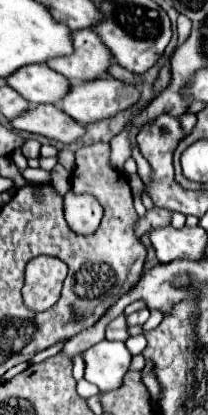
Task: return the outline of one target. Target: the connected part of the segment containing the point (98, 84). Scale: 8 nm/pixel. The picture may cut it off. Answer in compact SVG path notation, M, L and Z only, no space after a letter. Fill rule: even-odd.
M101 76L93 82L71 84L67 98L63 98L57 106L79 124L87 126L99 120L109 120L117 112L131 108L139 102L139 96L141 94L135 86L111 76Z

